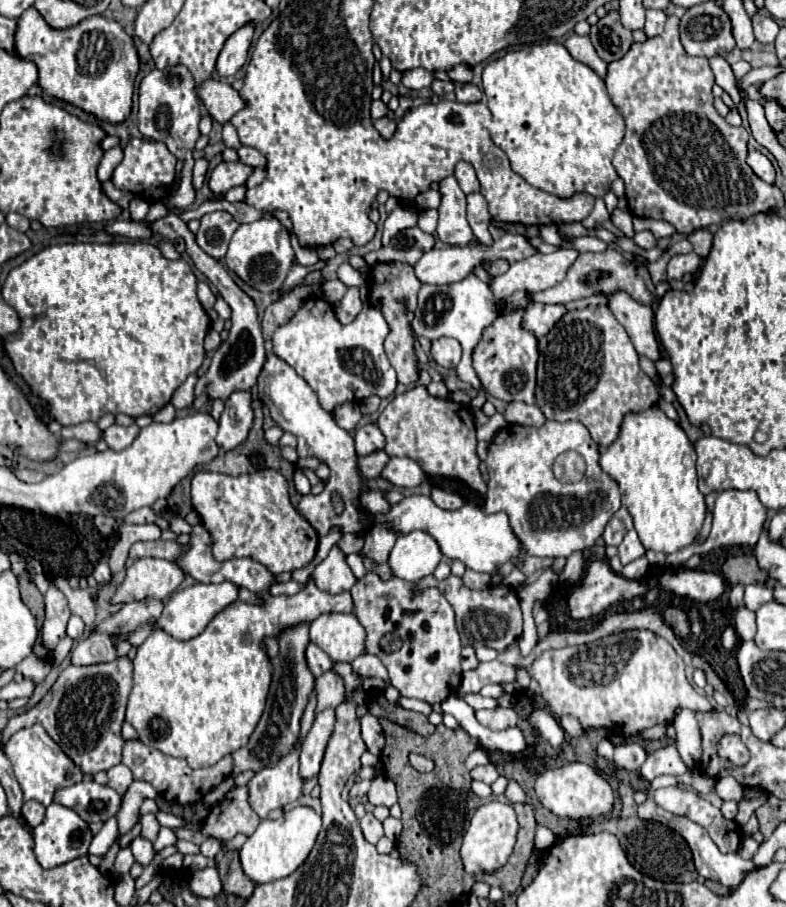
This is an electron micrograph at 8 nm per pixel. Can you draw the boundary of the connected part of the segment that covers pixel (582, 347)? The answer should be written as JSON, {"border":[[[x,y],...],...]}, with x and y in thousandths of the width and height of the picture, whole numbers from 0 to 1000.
{"border":[[[771,335],[746,337],[740,342],[723,342],[705,362],[684,375],[684,426],[682,426],[682,448],[697,463],[735,463],[740,465],[753,485],[771,494],[779,490],[789,476],[789,465],[796,454],[817,454],[837,443],[837,432],[824,412],[812,404],[812,390],[794,364],[794,359],[779,348]]]}

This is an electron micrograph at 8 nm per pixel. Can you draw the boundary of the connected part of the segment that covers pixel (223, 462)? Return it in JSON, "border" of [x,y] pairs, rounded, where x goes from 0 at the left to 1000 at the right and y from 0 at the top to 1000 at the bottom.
{"border":[[[326,441],[321,443],[323,448],[323,470],[313,483],[313,487],[308,487],[305,492],[300,492],[293,498],[280,501],[265,516],[270,520],[285,520],[293,525],[305,525],[305,523],[318,523],[323,518],[331,516],[349,516],[351,520],[356,520],[366,531],[369,531],[369,551],[374,558],[379,558],[382,553],[382,545],[377,542],[374,534],[372,534],[372,525],[374,525],[374,512],[369,512],[366,507],[359,505],[356,494],[354,492],[344,492],[336,485],[336,474],[333,474],[333,443]]]}

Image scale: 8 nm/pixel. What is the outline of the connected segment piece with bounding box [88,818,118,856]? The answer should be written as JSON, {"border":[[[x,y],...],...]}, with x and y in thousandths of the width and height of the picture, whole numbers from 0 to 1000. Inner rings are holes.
{"border":[[[140,902],[132,906],[130,915],[117,924],[117,931],[112,935],[112,942],[125,942],[125,944],[132,944],[140,935],[140,931],[145,928],[150,920],[150,908],[148,908],[148,902]]]}

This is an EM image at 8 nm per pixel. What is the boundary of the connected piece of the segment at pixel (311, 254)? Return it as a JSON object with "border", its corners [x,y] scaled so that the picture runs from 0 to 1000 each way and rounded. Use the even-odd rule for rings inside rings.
{"border":[[[369,255],[366,257],[369,258],[369,267],[377,280],[378,289],[384,293],[399,292],[406,286],[402,276],[384,273],[378,261]]]}

